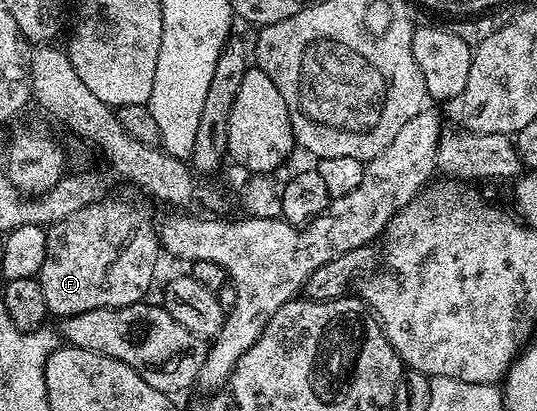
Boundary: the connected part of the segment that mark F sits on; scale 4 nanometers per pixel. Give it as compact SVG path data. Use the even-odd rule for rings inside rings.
M95 203L84 207L80 211L76 211L72 215L68 215L62 221L57 221L55 225L49 226L46 229L46 257L51 260L49 264L42 264L42 271L40 280L42 283L42 290L44 291L44 303L47 310L51 314L62 313L61 315L73 315L75 313L83 313L89 309L99 308L100 303L117 303L118 305L131 305L136 300L139 300L142 292L145 291L146 285L142 280L150 281L154 277L154 268L158 265L158 257L160 258L160 246L158 244L158 234L155 226L149 225L146 222L146 217L138 209L133 209L130 205L102 205L103 203ZM94 253L103 253L106 258L103 259L102 265L98 262L98 257Z

